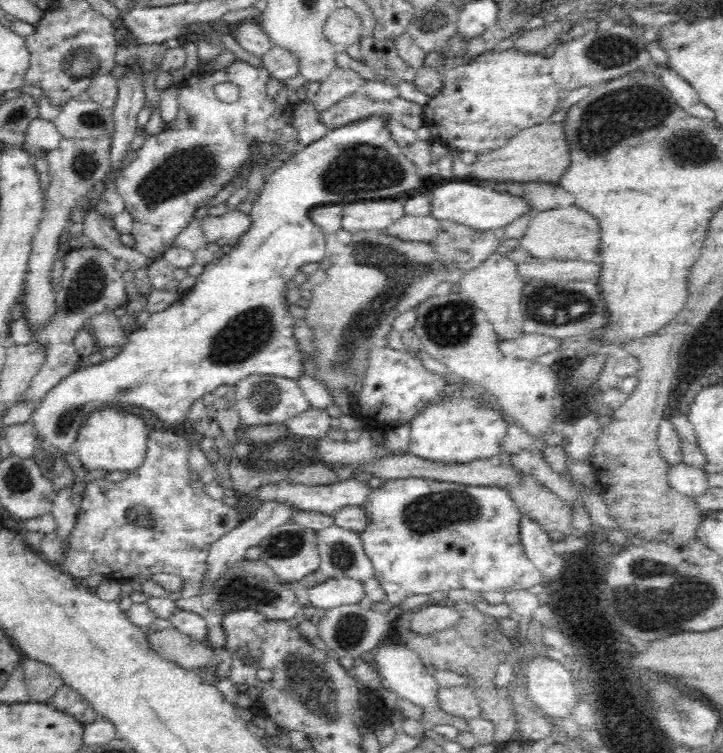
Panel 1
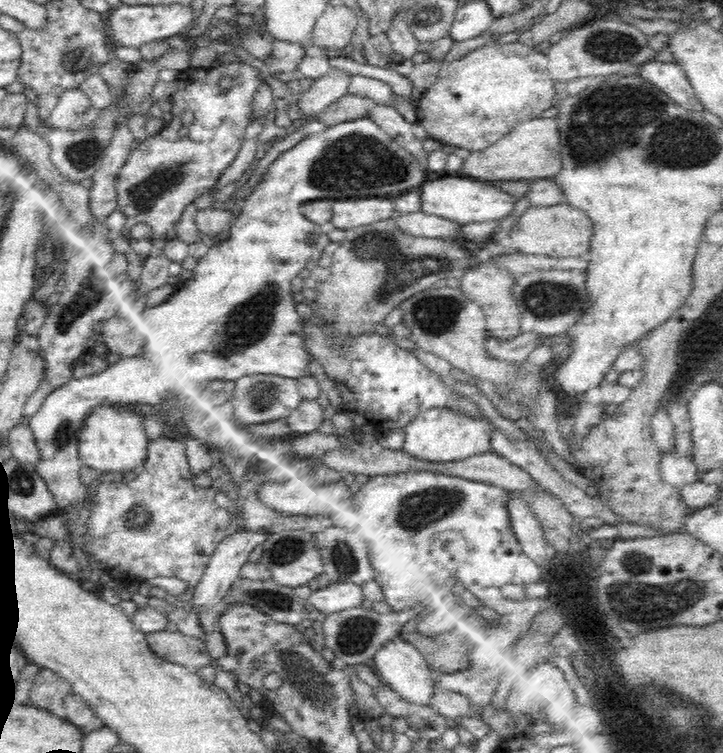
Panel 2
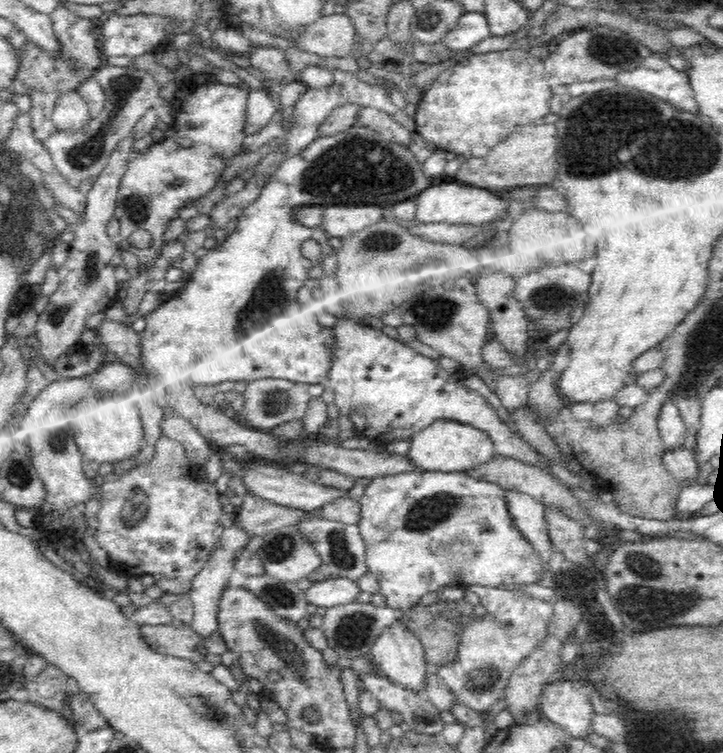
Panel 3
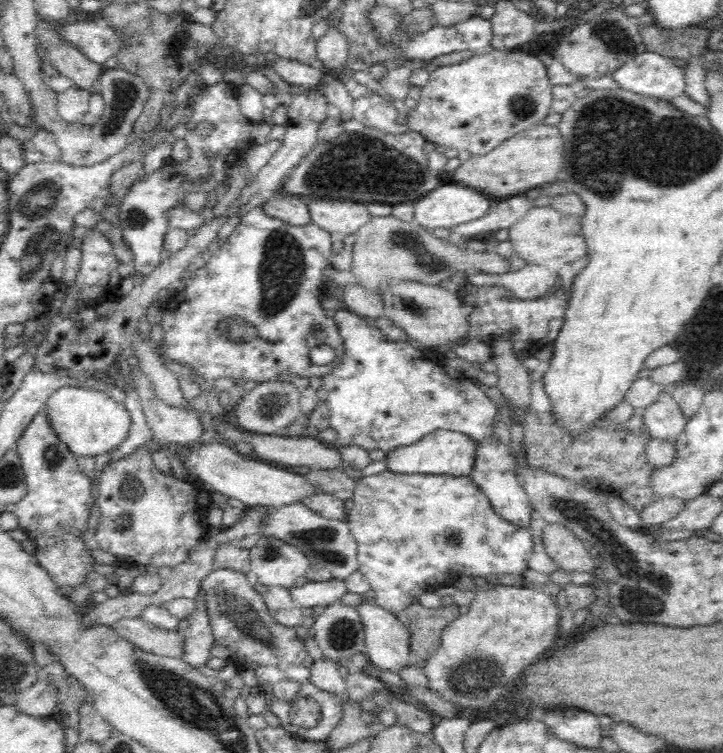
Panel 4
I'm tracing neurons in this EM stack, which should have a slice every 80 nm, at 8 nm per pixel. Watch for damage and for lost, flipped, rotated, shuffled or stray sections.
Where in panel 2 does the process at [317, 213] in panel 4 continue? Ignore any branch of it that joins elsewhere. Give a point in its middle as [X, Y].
[354, 214]

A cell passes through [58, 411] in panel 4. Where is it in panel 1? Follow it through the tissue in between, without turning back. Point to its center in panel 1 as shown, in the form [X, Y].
[110, 441]

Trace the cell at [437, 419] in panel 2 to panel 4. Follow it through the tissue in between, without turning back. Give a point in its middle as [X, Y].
[443, 452]

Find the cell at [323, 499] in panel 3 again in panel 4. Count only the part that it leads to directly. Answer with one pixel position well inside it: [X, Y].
[228, 475]

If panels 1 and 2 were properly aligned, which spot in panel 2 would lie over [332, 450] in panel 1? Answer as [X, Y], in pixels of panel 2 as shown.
[328, 446]

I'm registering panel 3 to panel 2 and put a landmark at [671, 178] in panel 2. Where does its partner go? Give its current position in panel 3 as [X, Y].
[671, 184]

